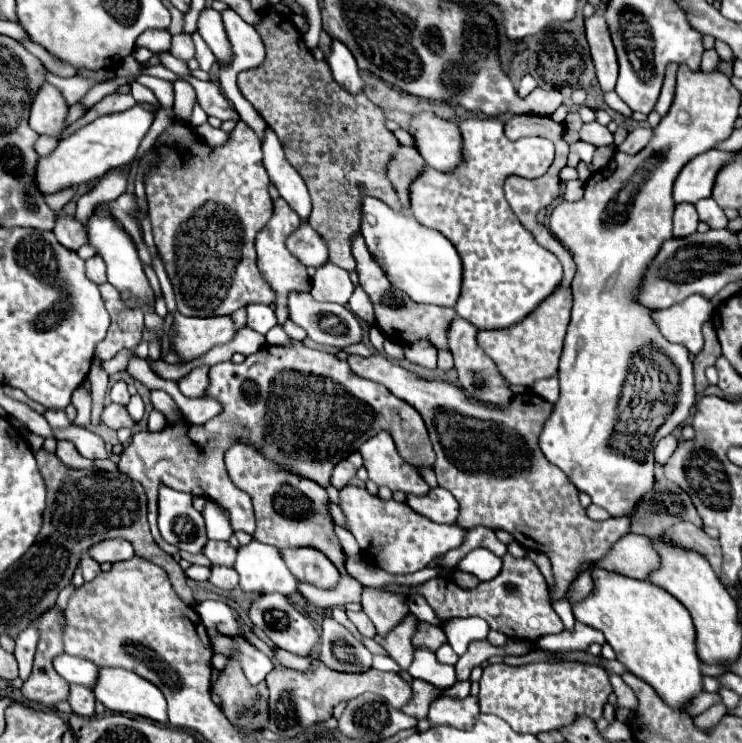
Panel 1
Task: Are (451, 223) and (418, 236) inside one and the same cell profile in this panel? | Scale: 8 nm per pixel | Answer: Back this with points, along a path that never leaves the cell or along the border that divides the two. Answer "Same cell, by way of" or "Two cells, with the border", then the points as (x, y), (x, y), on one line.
Two cells, with the border (410, 212), (420, 224), (423, 224), (426, 228), (437, 230), (441, 235), (446, 236), (462, 259), (462, 289), (457, 304), (454, 307)

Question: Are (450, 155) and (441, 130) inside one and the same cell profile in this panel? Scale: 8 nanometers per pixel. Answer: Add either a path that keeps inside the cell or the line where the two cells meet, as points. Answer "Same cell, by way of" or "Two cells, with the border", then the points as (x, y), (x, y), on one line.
Same cell, by way of (442, 143)

